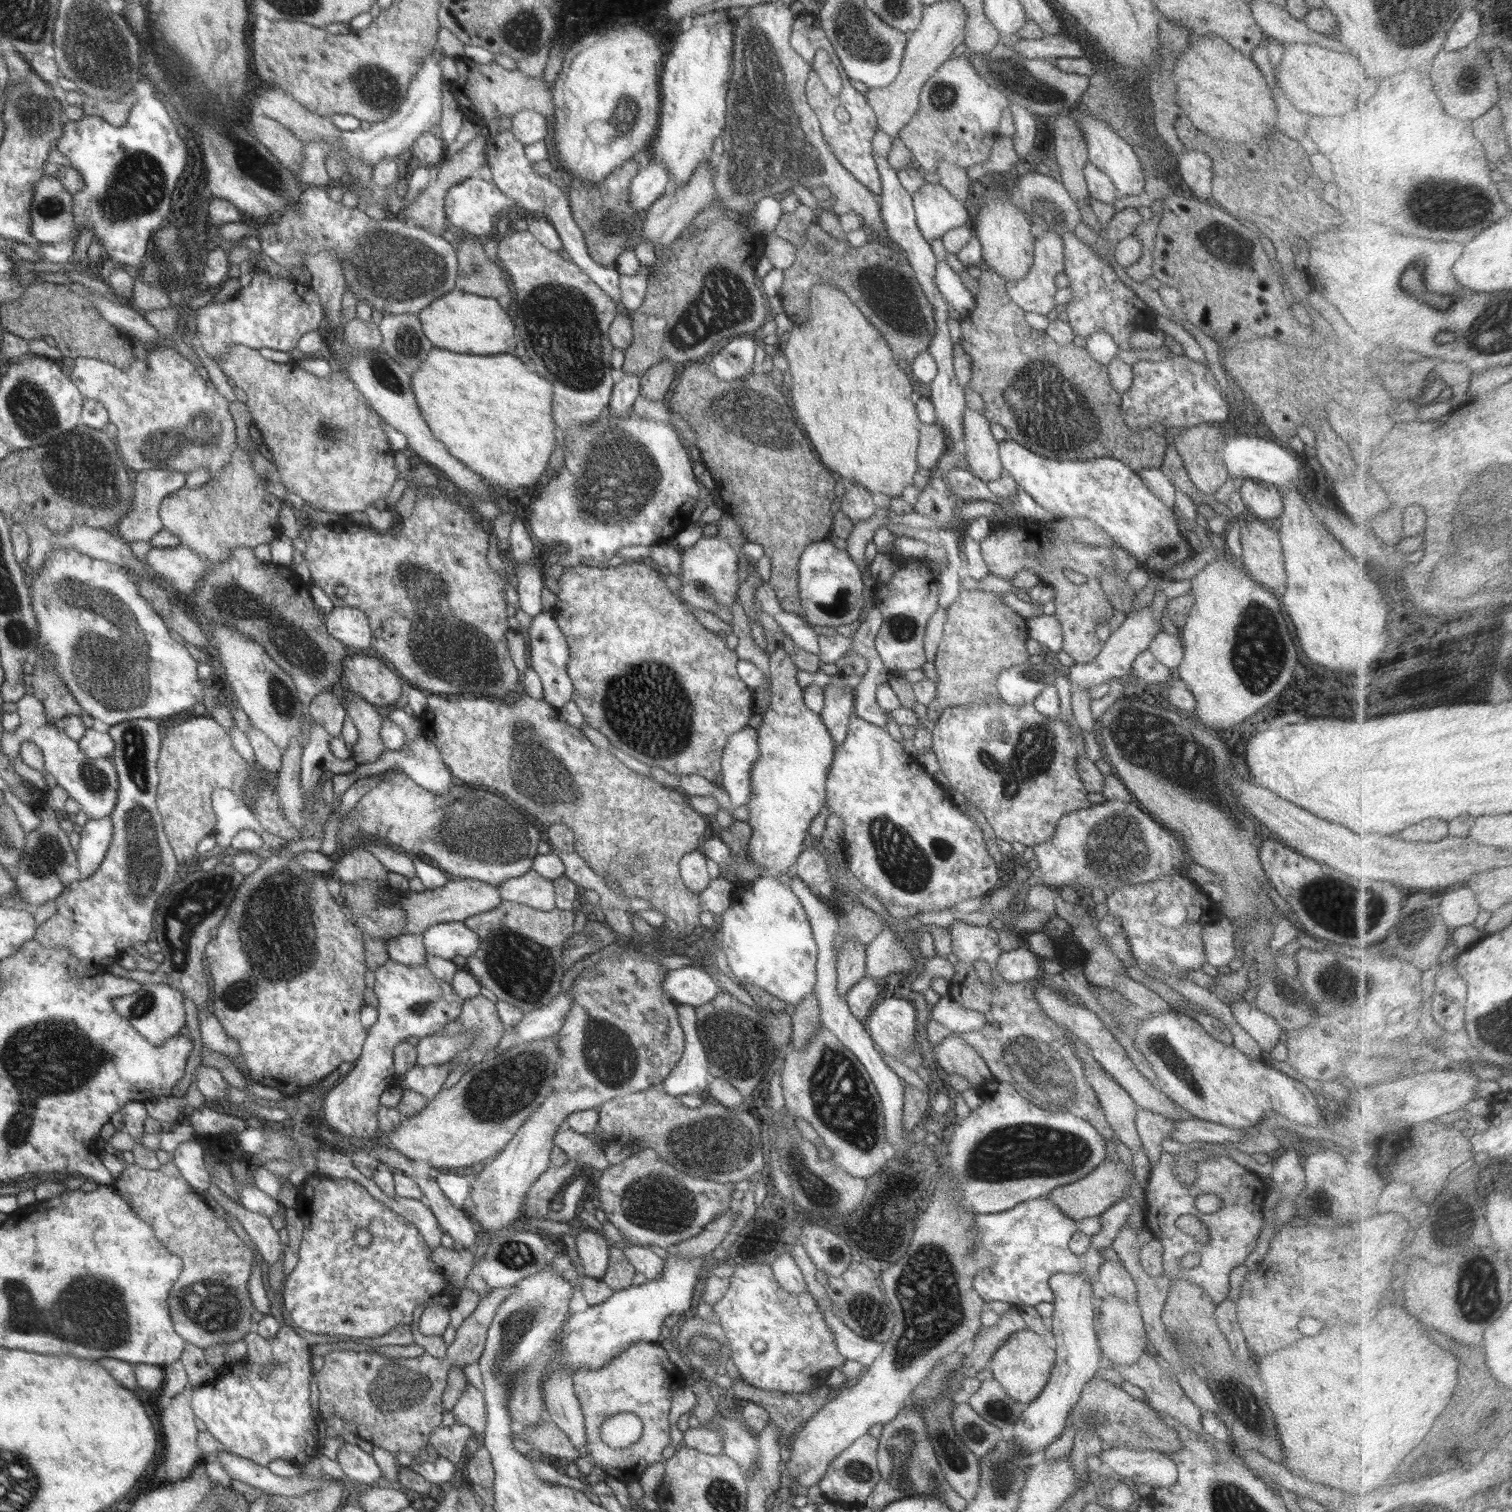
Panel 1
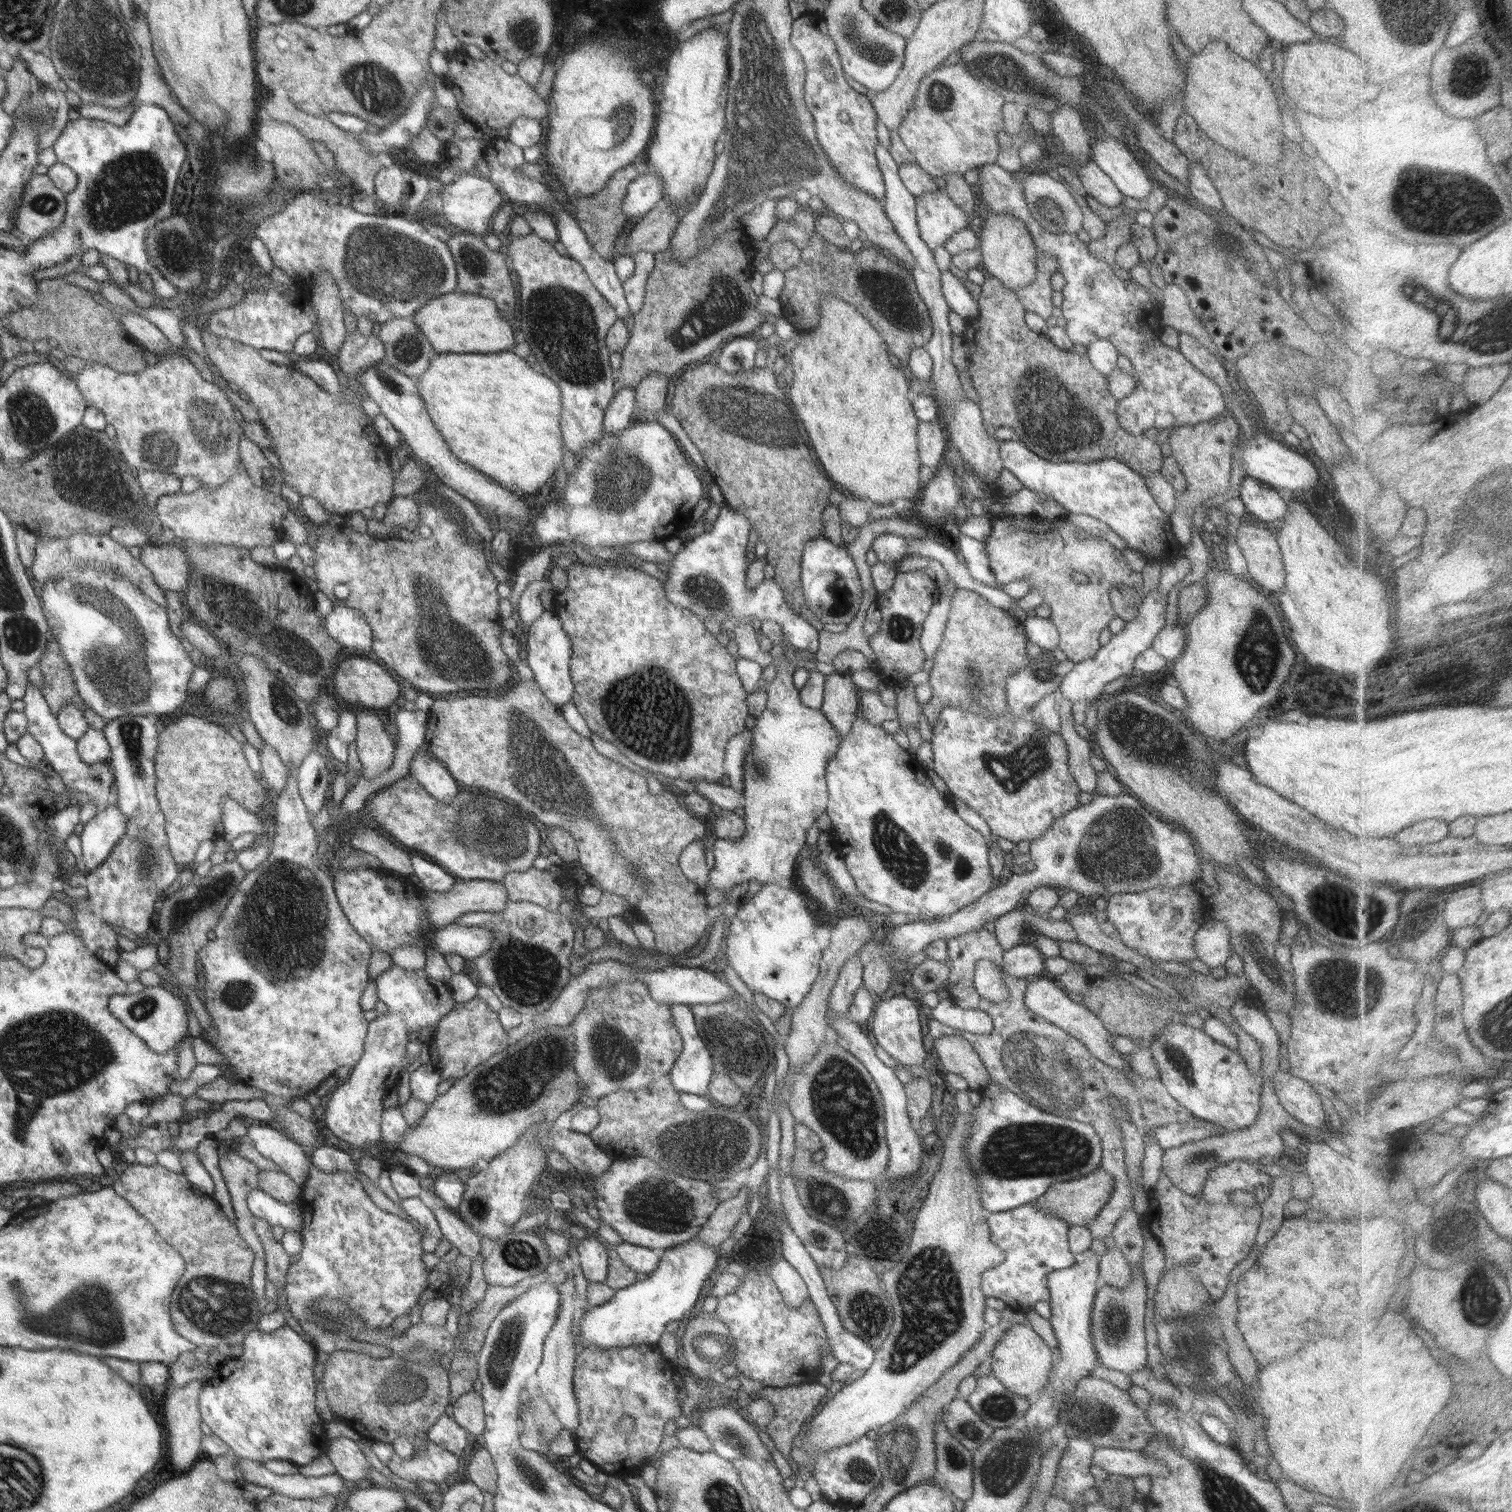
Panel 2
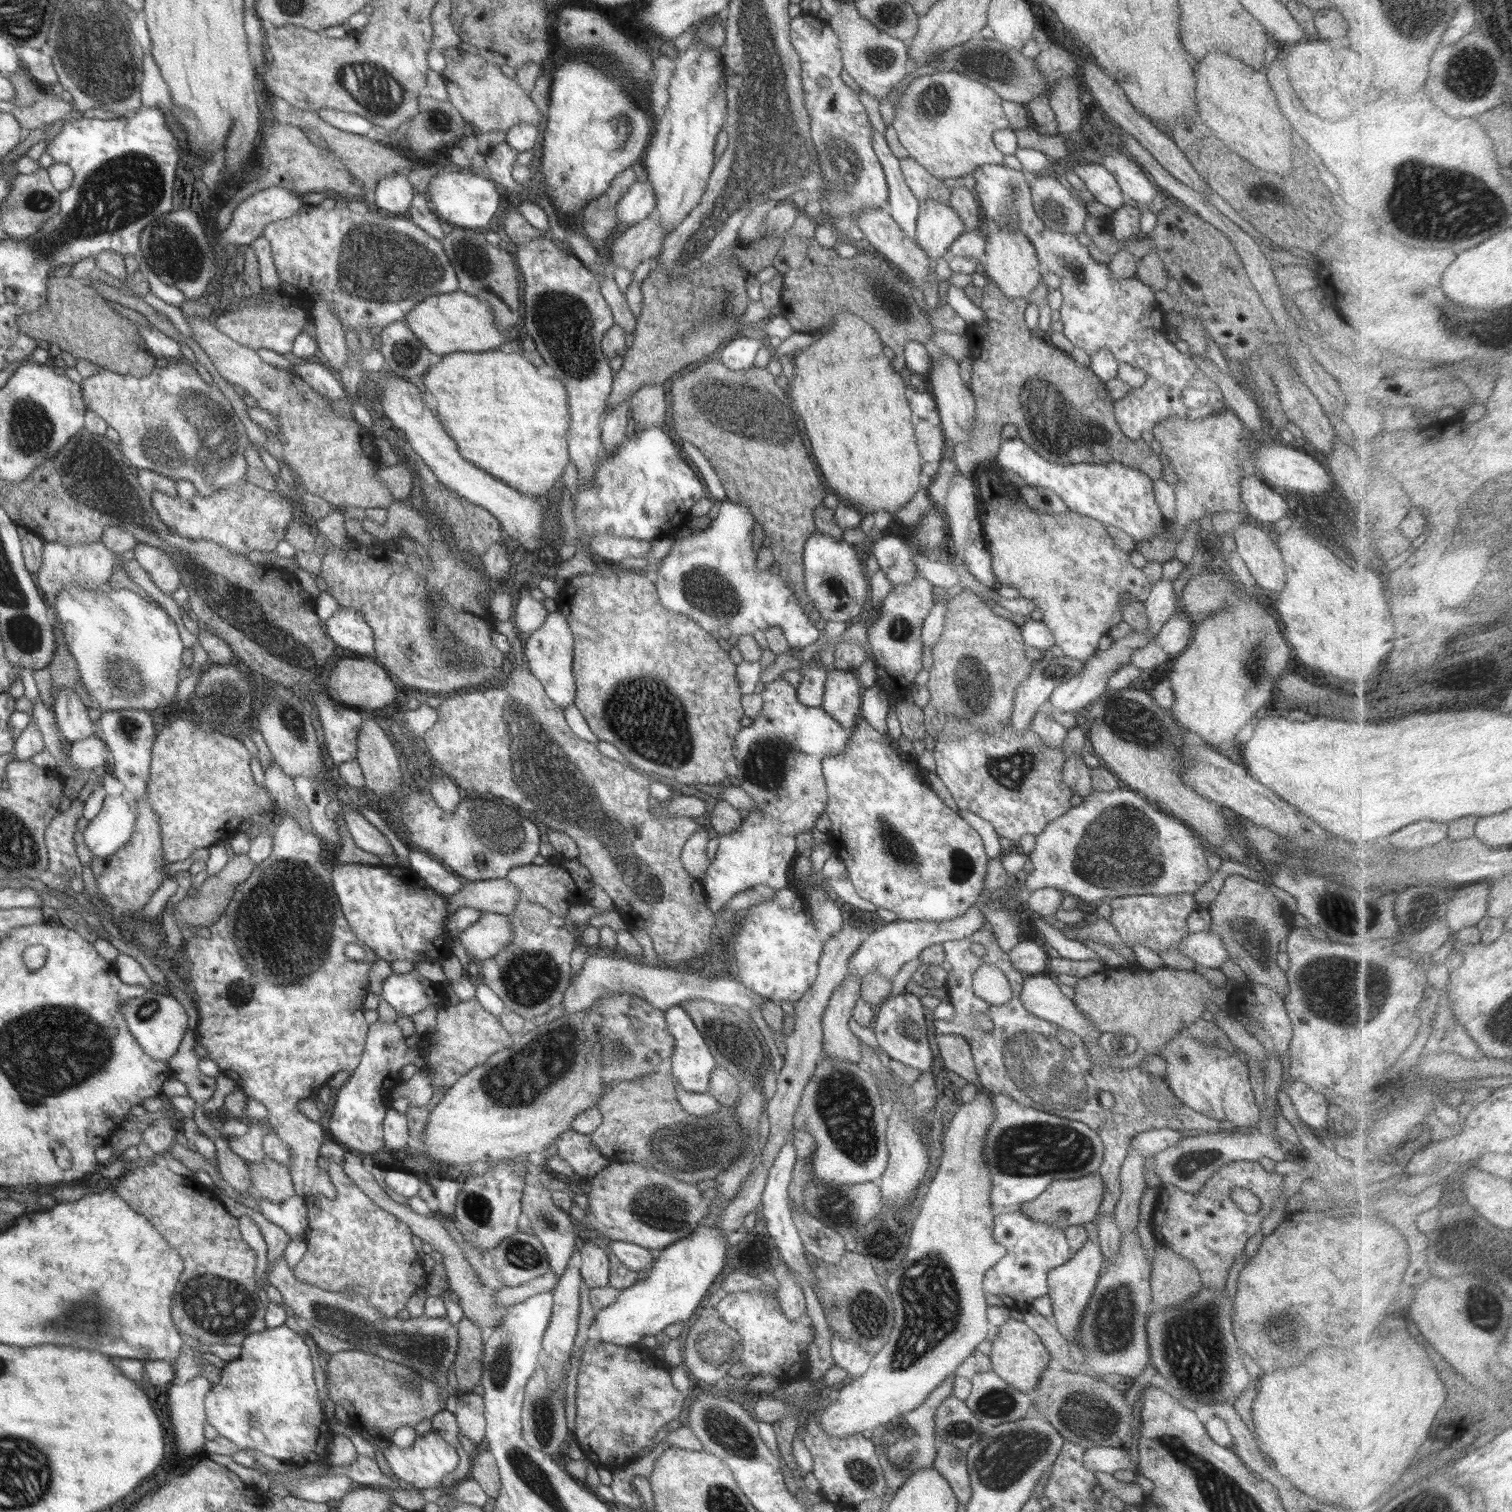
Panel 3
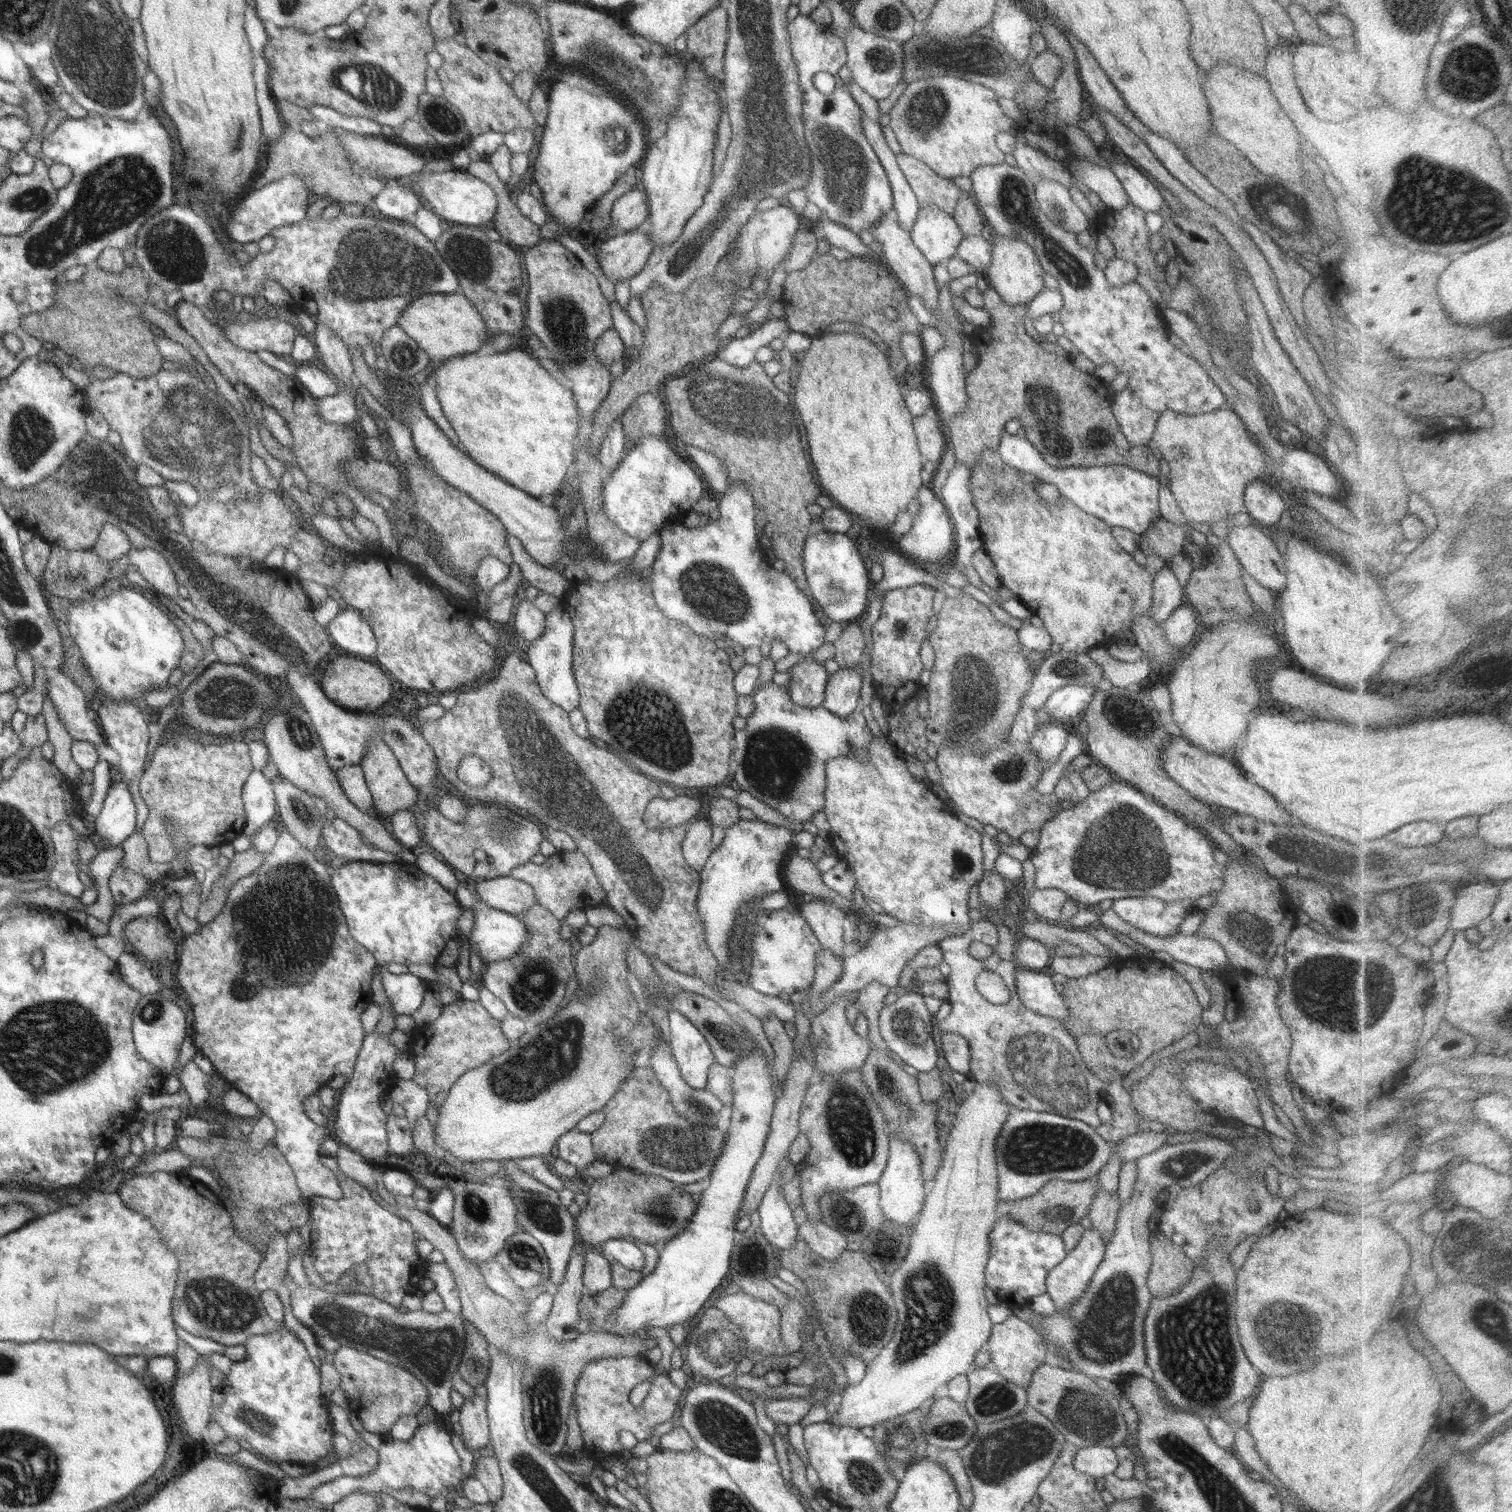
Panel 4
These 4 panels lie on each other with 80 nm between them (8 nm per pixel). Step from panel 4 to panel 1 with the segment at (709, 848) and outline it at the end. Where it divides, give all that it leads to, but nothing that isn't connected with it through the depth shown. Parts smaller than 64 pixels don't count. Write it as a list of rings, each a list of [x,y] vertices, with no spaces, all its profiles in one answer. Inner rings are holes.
[[[700,848],[683,855],[679,862],[679,873],[684,886],[694,894],[702,893],[711,882],[707,868],[707,856]]]

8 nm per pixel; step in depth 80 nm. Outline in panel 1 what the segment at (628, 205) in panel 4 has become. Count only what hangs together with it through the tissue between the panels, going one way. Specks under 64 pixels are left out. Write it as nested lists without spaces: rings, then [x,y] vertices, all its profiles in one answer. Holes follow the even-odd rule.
[[[652,157],[650,164],[645,169],[639,169],[629,186],[629,203],[634,210],[646,211],[650,209],[654,201],[664,195],[666,184],[670,178],[665,164]]]

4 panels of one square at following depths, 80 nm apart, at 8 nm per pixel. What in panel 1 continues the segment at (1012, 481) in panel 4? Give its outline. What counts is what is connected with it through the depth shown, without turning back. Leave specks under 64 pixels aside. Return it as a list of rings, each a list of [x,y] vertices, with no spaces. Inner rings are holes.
[[[1020,520],[1016,526],[998,527],[980,542],[980,552],[989,568],[989,574],[998,578],[1013,579],[1023,568],[1033,572],[1039,580],[1054,591],[1055,615],[1063,628],[1063,648],[1078,664],[1091,663],[1101,651],[1102,643],[1096,635],[1097,618],[1110,619],[1114,608],[1101,585],[1101,576],[1117,574],[1111,548],[1086,546],[1070,537],[1054,537],[1046,522]],[[1070,568],[1084,574],[1086,583],[1072,583],[1062,570]]]

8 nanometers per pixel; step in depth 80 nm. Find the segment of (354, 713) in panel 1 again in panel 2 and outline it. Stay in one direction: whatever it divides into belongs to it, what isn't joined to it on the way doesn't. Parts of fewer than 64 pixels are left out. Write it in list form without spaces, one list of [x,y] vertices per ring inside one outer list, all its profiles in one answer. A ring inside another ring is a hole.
[[[358,708],[356,713],[358,760],[362,764],[362,774],[368,781],[390,771],[394,765],[395,742],[384,728],[384,724],[376,713],[368,711],[368,708]]]

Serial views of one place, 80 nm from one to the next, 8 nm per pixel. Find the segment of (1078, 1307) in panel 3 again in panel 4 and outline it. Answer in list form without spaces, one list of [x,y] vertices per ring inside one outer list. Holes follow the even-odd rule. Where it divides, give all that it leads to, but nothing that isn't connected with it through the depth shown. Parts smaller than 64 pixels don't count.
[[[1086,1230],[1078,1246],[1047,1277],[1047,1294],[1058,1313],[1066,1312],[1088,1288],[1105,1254],[1100,1232]]]

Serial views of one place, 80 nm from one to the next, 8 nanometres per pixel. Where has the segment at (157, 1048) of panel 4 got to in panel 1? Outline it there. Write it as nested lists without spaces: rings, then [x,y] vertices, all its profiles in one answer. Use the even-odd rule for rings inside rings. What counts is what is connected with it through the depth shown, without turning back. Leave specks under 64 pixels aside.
[[[147,983],[134,993],[114,1000],[116,1011],[122,1018],[129,1019],[133,1028],[156,1048],[169,1038],[180,1035],[180,1030],[186,1026],[184,1016],[184,996],[181,991],[163,983]]]

